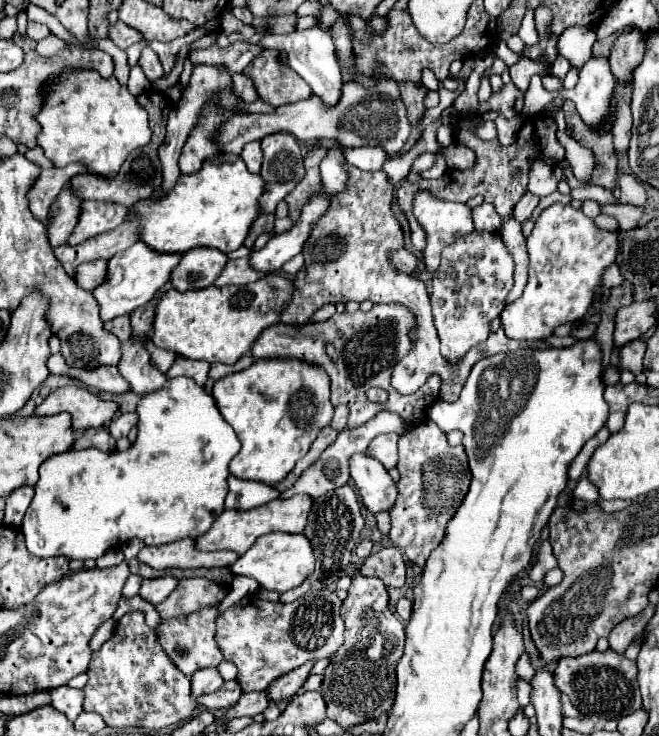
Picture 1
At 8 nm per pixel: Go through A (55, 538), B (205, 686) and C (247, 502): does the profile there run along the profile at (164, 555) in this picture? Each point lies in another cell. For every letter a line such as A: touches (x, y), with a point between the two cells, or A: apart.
A: touches (170, 542)
B: apart
C: apart

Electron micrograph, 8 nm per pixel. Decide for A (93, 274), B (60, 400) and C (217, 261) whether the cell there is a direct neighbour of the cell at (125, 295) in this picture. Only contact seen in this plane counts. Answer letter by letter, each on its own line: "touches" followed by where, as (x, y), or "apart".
A: touches (104, 278)
B: apart
C: touches (173, 267)

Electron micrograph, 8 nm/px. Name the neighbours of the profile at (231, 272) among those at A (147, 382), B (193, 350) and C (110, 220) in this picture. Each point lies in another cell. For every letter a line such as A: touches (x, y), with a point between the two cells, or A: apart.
A: apart
B: touches (239, 283)
C: apart

